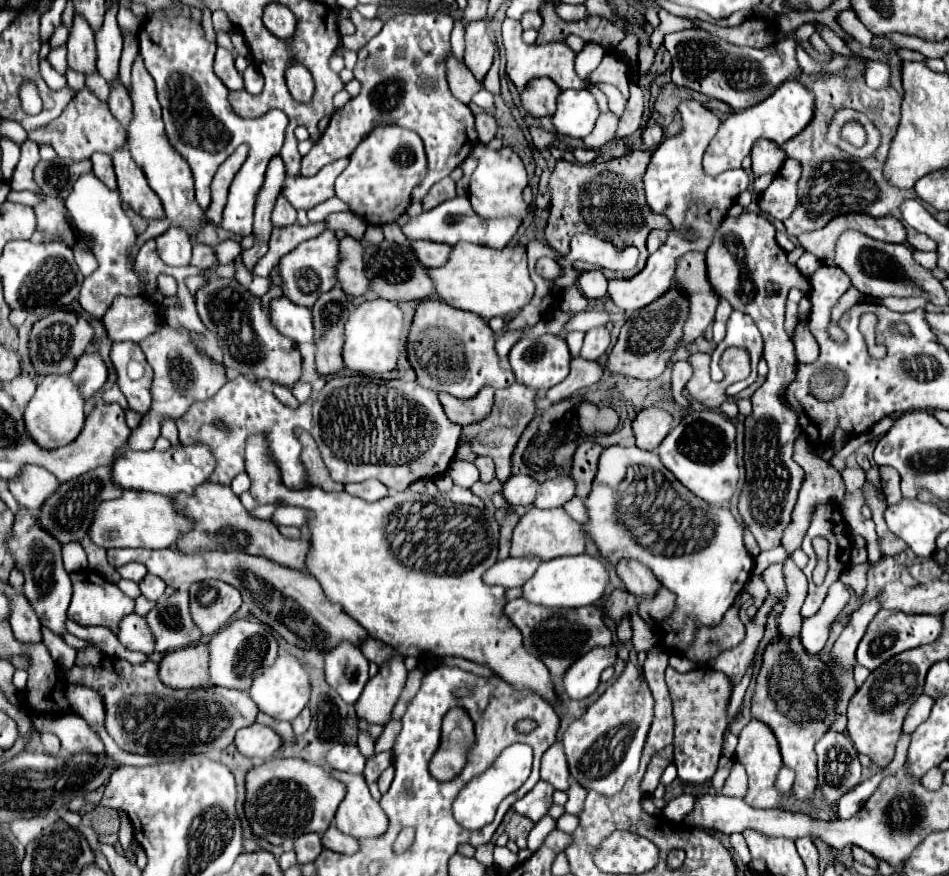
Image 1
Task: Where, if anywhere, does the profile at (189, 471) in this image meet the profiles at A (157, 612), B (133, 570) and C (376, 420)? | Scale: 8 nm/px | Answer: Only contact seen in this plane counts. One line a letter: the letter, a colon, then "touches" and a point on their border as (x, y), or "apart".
A: apart
B: apart
C: touches (209, 449)

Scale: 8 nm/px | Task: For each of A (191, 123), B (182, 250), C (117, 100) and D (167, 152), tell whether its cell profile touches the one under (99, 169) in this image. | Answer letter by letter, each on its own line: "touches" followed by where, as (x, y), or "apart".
A: apart
B: apart
C: apart
D: apart

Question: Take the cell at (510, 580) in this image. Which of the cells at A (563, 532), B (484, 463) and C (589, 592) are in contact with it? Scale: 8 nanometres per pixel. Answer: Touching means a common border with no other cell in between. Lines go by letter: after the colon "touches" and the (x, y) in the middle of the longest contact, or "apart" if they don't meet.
A: touches (527, 554)
B: apart
C: touches (533, 574)

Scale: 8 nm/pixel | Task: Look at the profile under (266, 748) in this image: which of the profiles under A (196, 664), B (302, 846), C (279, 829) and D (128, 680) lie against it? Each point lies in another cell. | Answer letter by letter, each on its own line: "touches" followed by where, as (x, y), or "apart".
A: apart
B: apart
C: touches (267, 760)
D: touches (240, 729)

